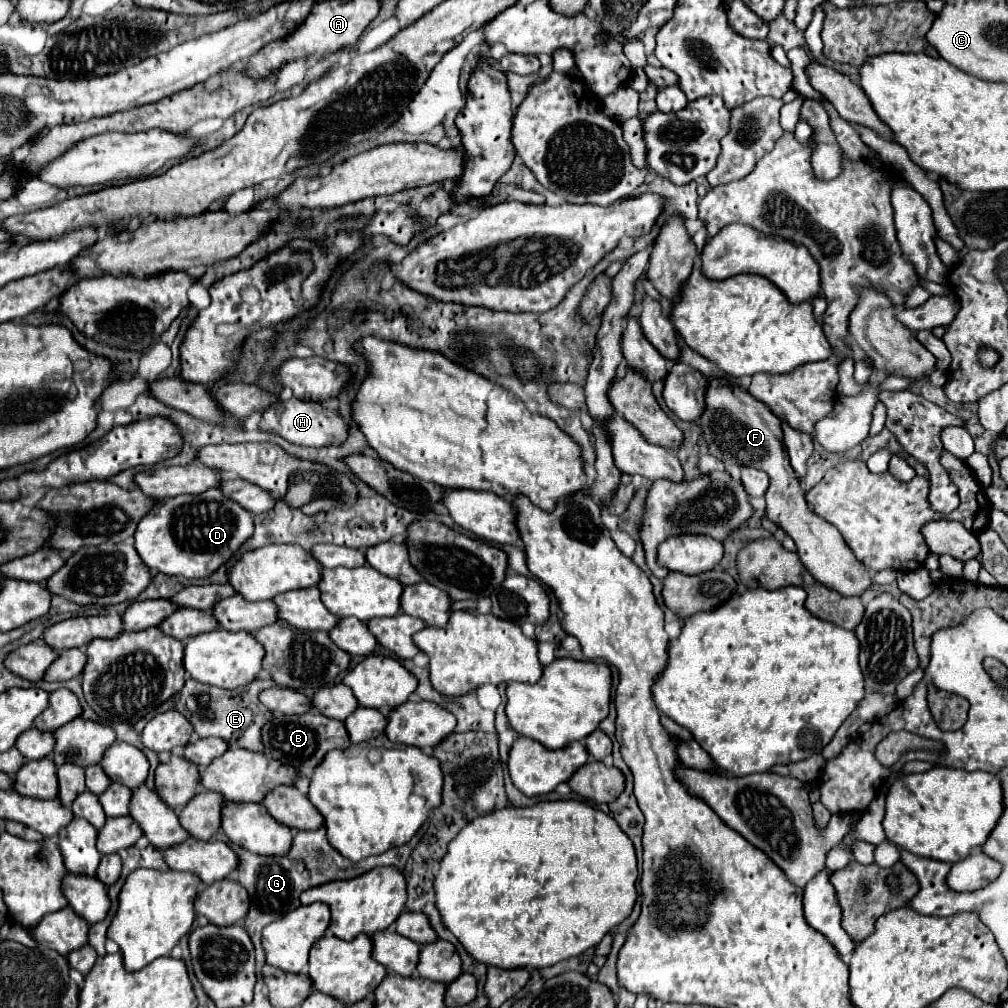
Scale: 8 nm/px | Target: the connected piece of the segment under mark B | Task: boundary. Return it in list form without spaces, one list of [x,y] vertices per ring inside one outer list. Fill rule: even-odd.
[[[308,711],[302,715],[284,715],[284,717],[274,717],[262,727],[262,743],[266,755],[272,759],[278,759],[280,763],[288,763],[296,769],[306,769],[306,767],[316,767],[324,755],[332,749],[346,749],[348,747],[348,733],[342,721],[324,717],[316,711]]]

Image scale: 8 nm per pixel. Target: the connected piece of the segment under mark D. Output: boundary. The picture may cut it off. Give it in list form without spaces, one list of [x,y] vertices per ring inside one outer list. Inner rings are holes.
[[[208,489],[198,495],[178,495],[174,499],[156,501],[152,511],[148,511],[136,527],[134,547],[152,571],[186,579],[204,579],[228,561],[252,531],[254,521],[244,507],[224,497],[220,489]]]

